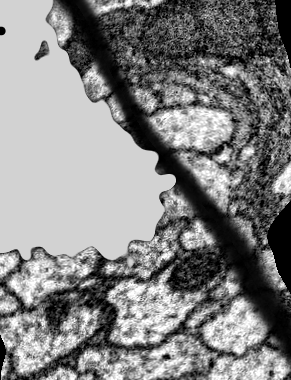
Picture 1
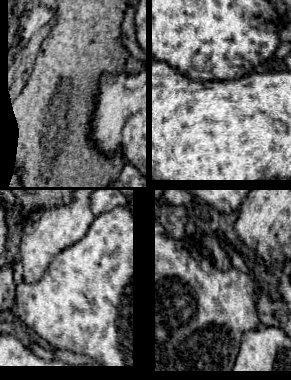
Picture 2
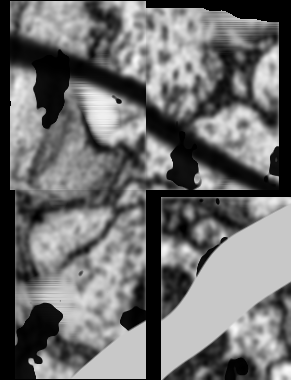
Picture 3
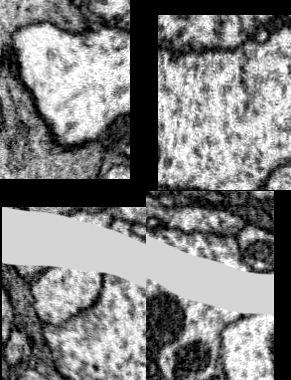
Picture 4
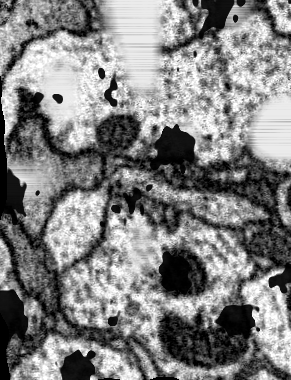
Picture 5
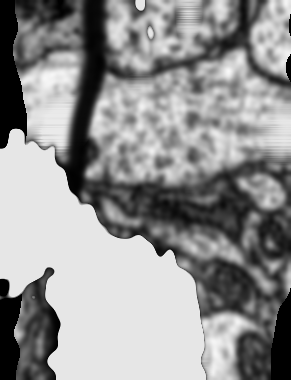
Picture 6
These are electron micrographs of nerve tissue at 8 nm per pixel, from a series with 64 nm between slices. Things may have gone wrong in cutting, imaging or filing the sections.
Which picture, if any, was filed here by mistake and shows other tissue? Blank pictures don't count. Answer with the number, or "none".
1

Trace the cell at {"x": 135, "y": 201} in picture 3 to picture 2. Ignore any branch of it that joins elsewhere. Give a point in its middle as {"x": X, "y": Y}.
{"x": 105, "y": 200}

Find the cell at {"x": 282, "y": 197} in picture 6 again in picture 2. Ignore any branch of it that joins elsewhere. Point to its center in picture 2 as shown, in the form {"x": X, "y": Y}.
{"x": 286, "y": 220}

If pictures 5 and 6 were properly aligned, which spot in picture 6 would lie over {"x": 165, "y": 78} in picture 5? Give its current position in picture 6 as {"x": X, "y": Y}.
{"x": 134, "y": 101}

